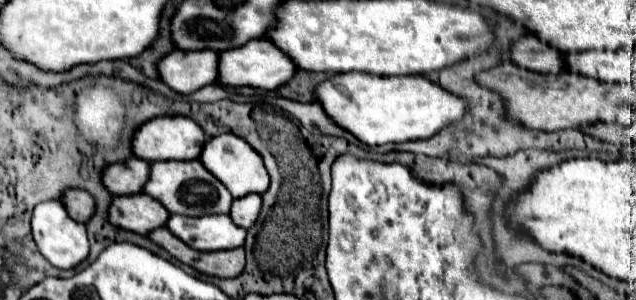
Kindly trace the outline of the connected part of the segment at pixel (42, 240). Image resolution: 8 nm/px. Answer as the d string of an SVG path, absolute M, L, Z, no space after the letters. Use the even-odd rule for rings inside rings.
M48 200L48 202L42 202L34 208L34 214L32 214L32 236L34 236L34 242L40 250L40 254L56 268L60 270L68 270L68 268L74 268L78 266L80 262L84 262L88 258L88 250L90 250L90 244L88 244L88 238L86 238L86 228L84 224L80 222L74 222L66 208L58 202L58 200Z

